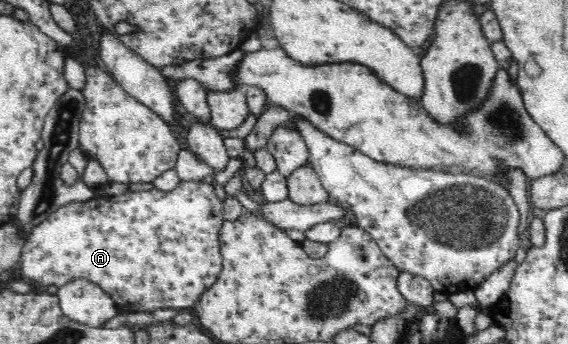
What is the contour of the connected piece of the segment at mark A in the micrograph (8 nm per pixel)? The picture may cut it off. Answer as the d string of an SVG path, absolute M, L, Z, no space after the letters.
M180 182L178 187L172 191L160 191L154 187L148 192L128 192L121 196L96 196L87 202L72 202L60 208L56 208L56 212L52 212L49 218L42 220L39 226L36 226L26 238L24 246L21 250L21 274L23 278L36 282L38 286L43 289L48 286L62 287L64 283L74 278L86 278L90 282L101 286L102 290L106 292L116 302L121 311L129 312L144 312L154 309L183 309L192 306L200 294L208 288L208 285L213 283L215 276L219 272L219 234L220 222L224 220L222 212L223 202L218 199L212 184L207 182Z

